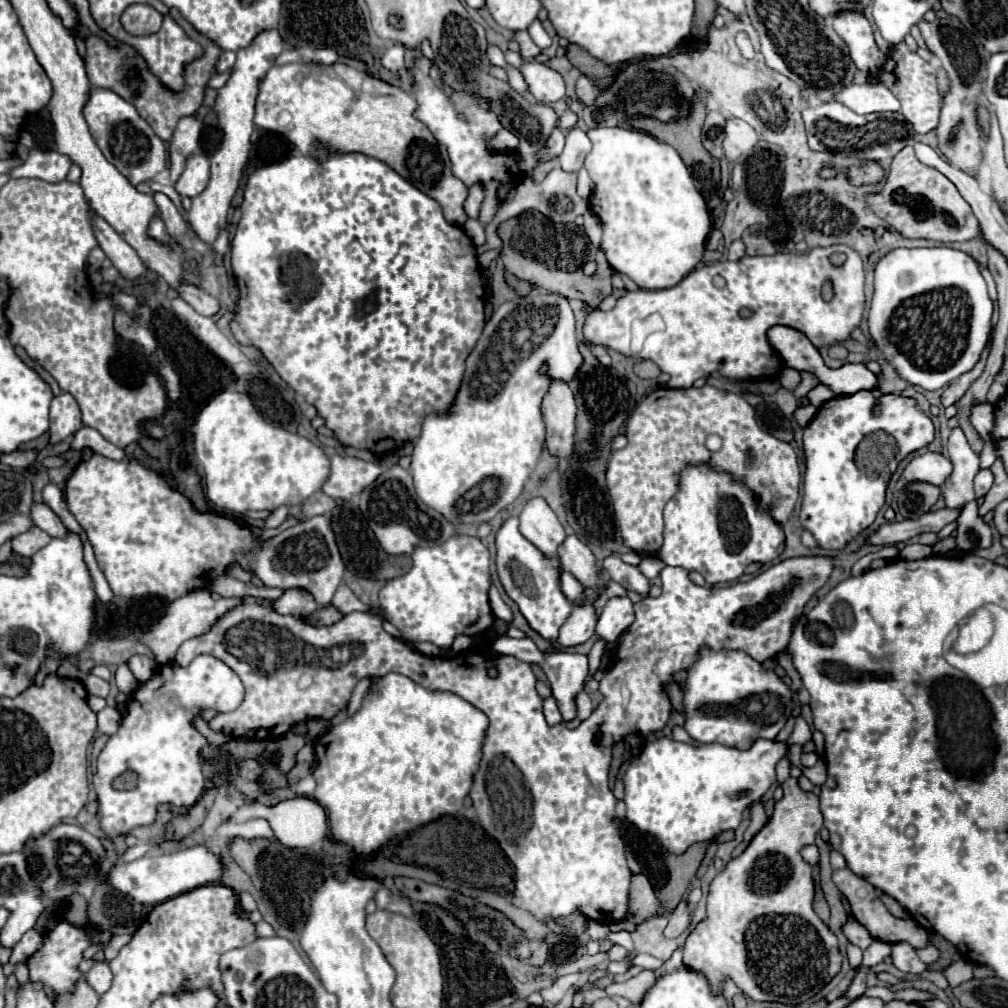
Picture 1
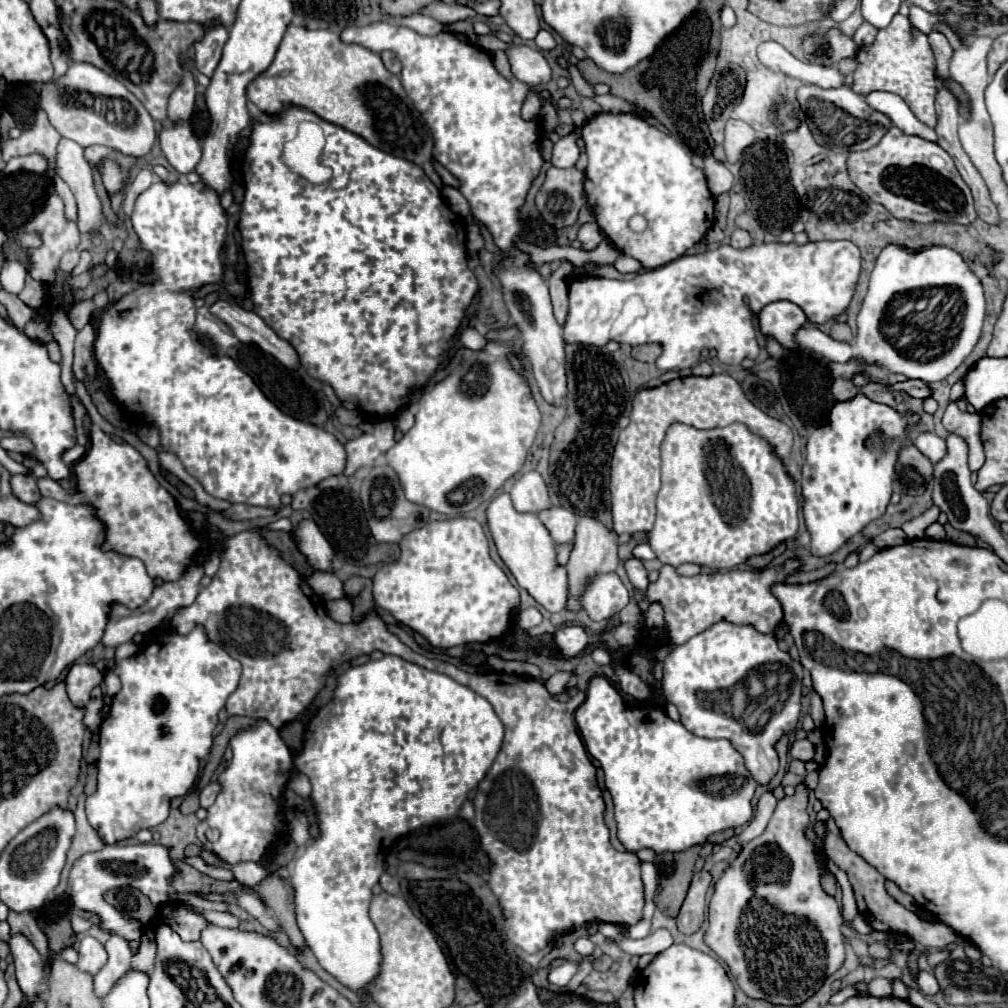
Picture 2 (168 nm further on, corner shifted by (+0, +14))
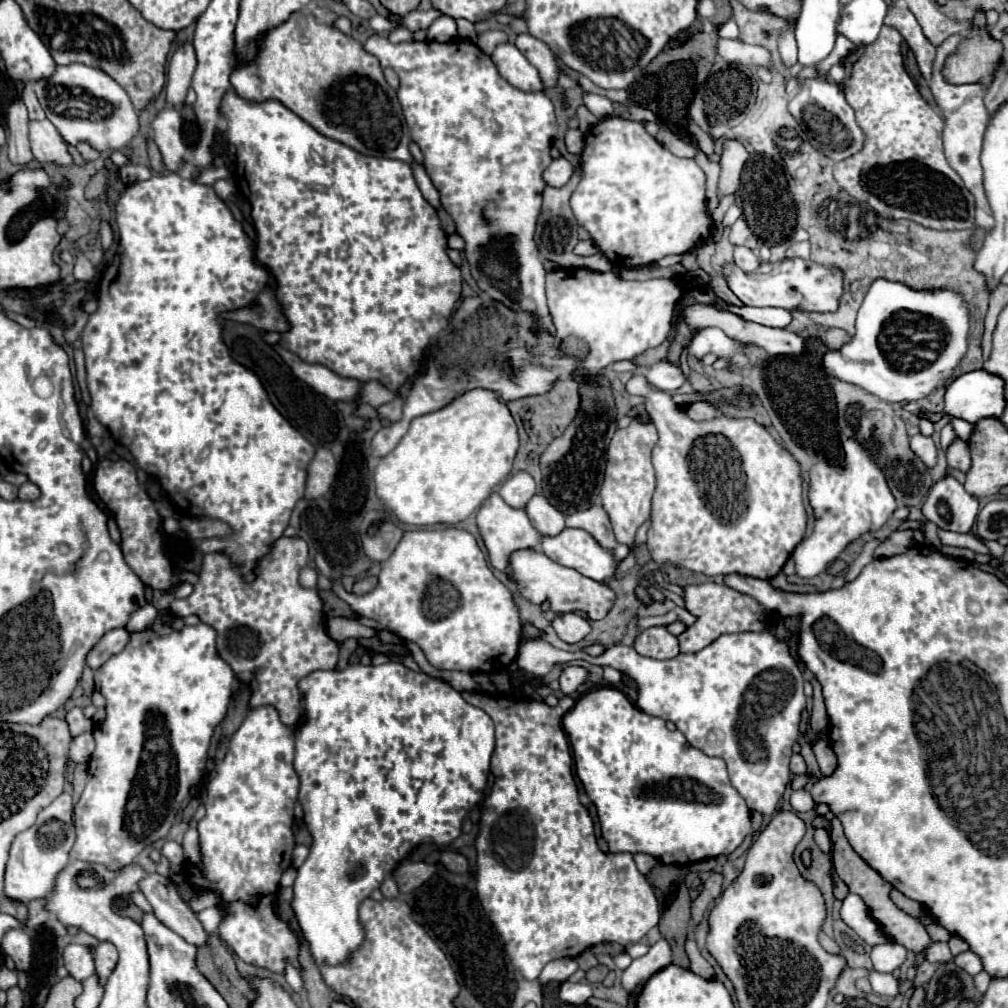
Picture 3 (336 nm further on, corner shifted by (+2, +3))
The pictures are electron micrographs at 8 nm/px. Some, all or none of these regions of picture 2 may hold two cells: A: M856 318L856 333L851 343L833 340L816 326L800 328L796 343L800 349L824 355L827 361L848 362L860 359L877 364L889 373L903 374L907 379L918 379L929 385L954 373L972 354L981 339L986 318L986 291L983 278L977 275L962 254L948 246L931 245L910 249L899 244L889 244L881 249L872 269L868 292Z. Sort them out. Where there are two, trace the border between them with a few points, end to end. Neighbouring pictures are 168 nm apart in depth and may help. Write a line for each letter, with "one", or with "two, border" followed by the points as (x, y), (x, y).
A: one

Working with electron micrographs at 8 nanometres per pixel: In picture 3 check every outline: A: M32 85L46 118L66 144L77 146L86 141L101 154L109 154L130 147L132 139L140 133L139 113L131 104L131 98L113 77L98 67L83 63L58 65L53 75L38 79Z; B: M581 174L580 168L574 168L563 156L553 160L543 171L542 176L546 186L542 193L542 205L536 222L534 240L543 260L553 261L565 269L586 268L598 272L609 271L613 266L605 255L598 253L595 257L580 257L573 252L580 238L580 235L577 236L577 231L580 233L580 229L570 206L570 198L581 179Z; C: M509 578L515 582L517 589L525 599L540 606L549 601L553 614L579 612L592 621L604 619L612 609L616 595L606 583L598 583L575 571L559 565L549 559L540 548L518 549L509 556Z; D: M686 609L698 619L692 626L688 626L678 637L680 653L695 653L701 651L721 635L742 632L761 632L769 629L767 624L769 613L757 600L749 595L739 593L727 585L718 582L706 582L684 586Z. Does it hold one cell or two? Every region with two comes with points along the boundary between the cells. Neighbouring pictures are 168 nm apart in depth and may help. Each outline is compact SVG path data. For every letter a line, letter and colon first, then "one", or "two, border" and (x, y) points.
A: one
B: two, border (575, 168), (568, 181), (561, 186), (546, 186)
C: one
D: one

